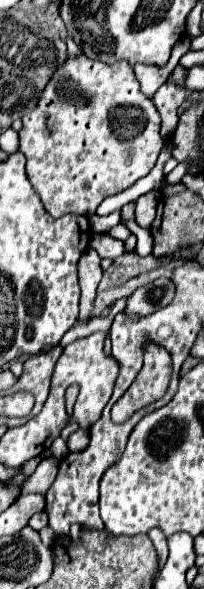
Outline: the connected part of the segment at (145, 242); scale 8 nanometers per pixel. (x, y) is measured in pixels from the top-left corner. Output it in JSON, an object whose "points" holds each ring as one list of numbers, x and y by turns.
{"points":[[127,221,123,223,132,234,138,238,138,254,146,256,146,250,152,250,152,236,146,228,140,228,135,221]]}

